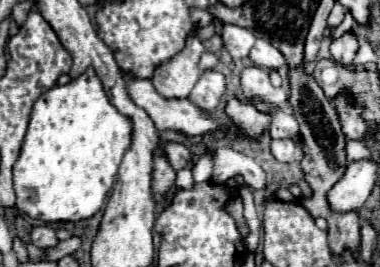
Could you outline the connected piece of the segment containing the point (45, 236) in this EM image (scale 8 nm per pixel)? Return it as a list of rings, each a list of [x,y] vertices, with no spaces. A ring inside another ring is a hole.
[[[37,226],[37,228],[33,228],[33,232],[31,232],[31,242],[33,242],[37,248],[41,248],[41,250],[49,250],[49,248],[57,246],[59,240],[57,240],[53,228],[49,228],[49,226]]]

